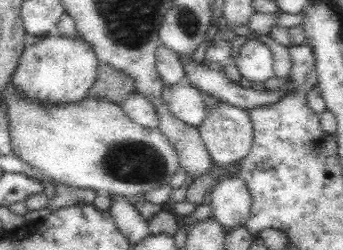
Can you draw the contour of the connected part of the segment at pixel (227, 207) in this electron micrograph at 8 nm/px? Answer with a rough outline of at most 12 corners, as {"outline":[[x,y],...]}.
{"outline":[[238,175],[211,188],[210,208],[225,230],[245,226],[253,202]]}

